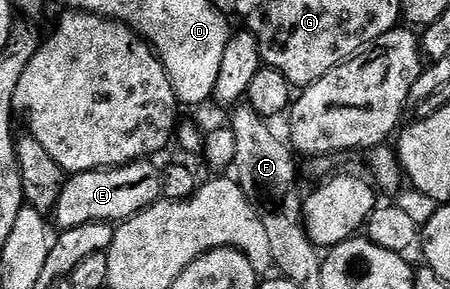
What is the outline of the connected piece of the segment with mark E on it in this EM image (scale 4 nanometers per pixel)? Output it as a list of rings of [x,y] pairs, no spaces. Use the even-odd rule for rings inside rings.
[[[141,160],[125,166],[116,166],[112,170],[91,170],[81,174],[73,174],[62,188],[54,211],[54,222],[60,230],[78,228],[87,222],[110,222],[119,224],[130,219],[152,206],[161,197],[161,167],[155,166],[155,161]]]

